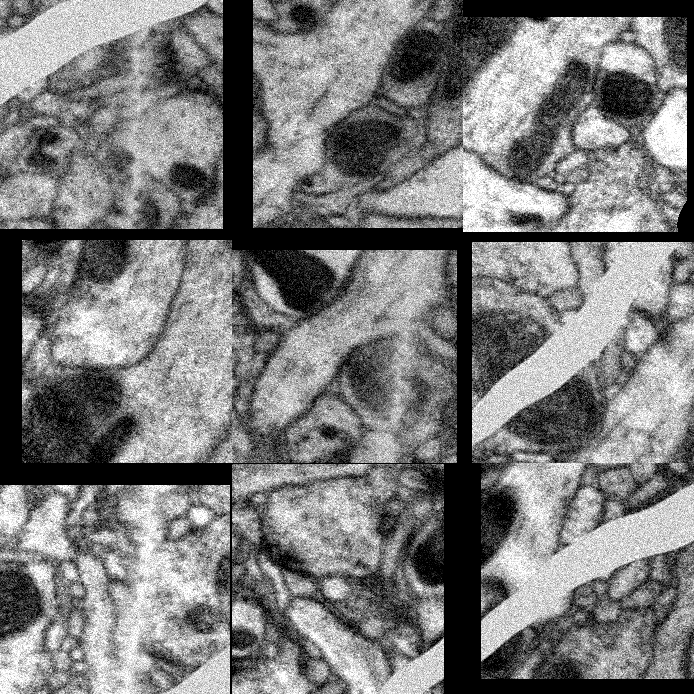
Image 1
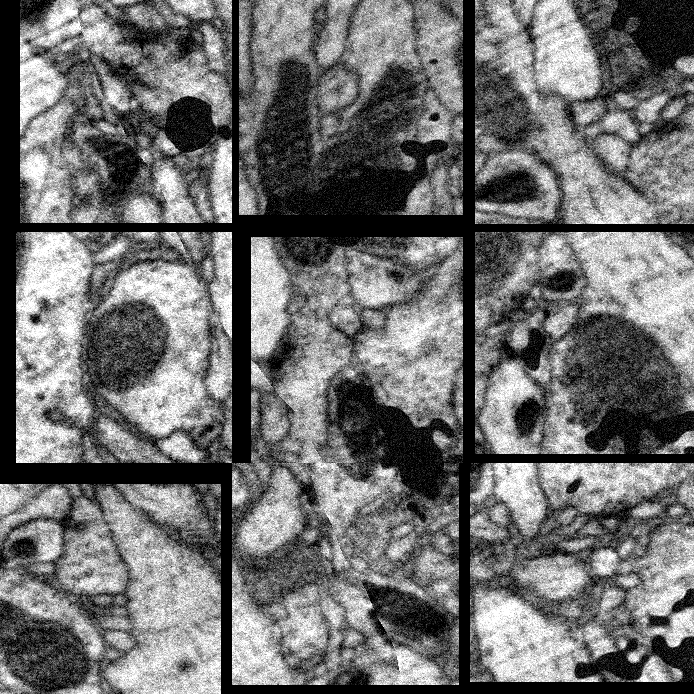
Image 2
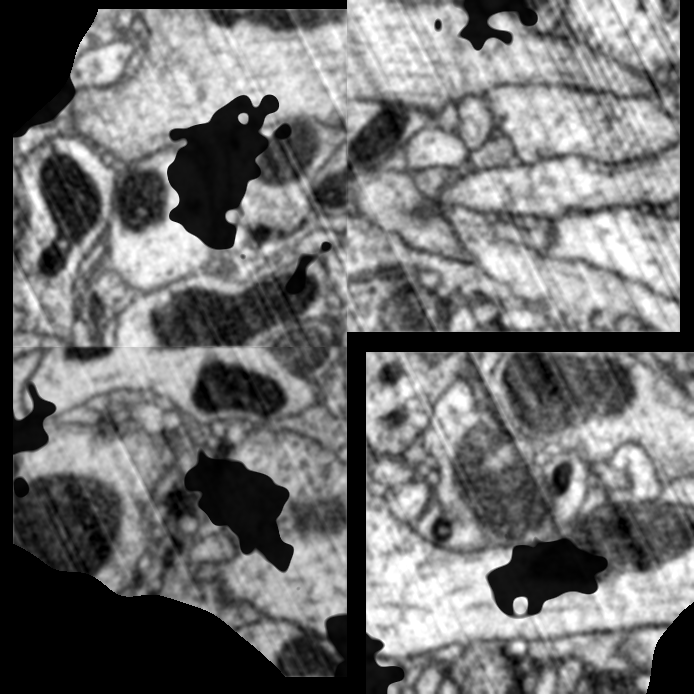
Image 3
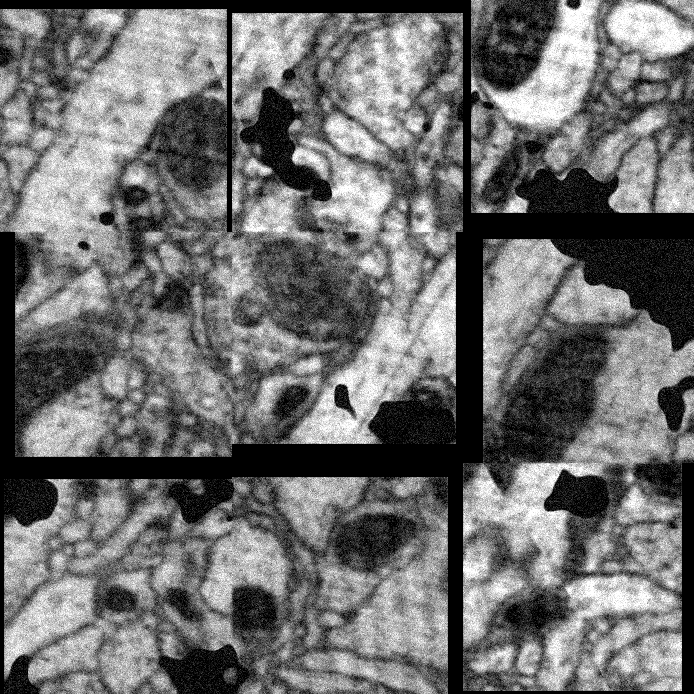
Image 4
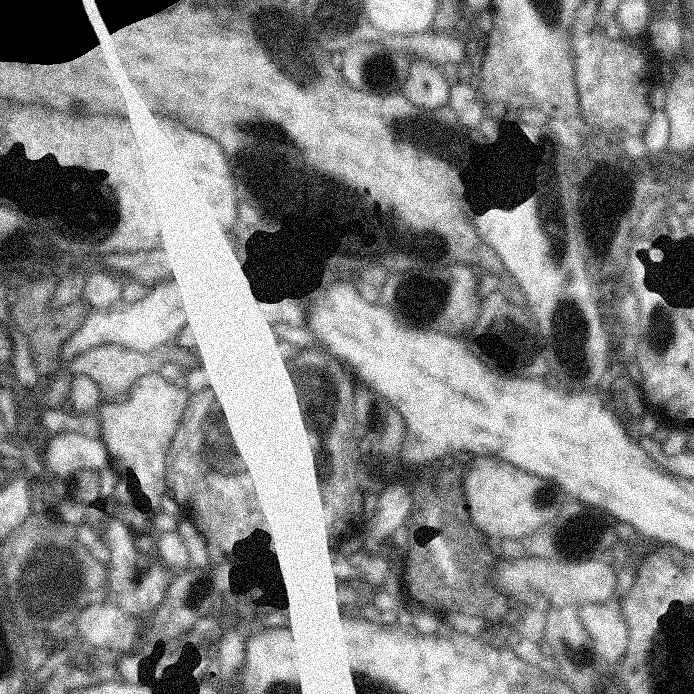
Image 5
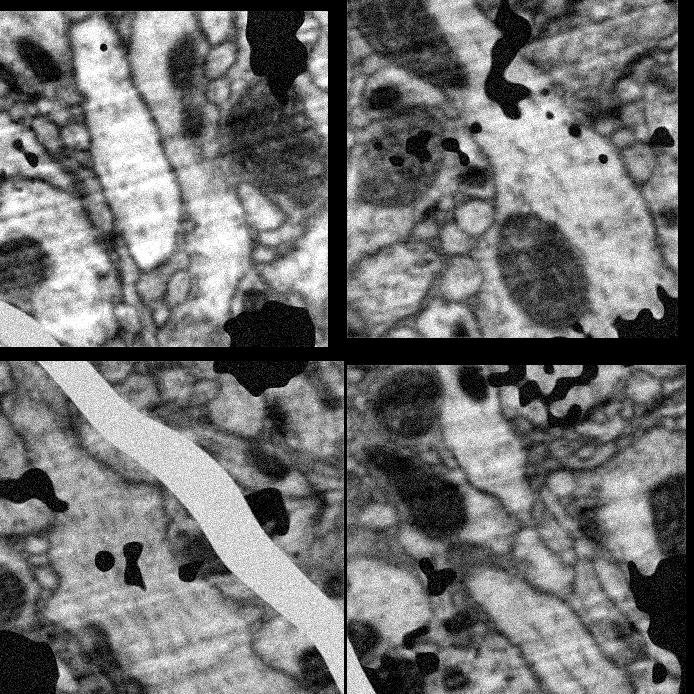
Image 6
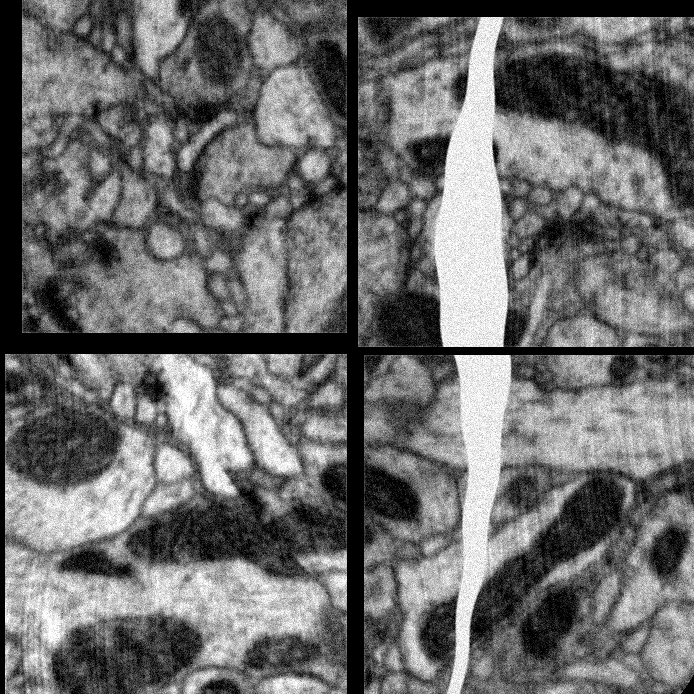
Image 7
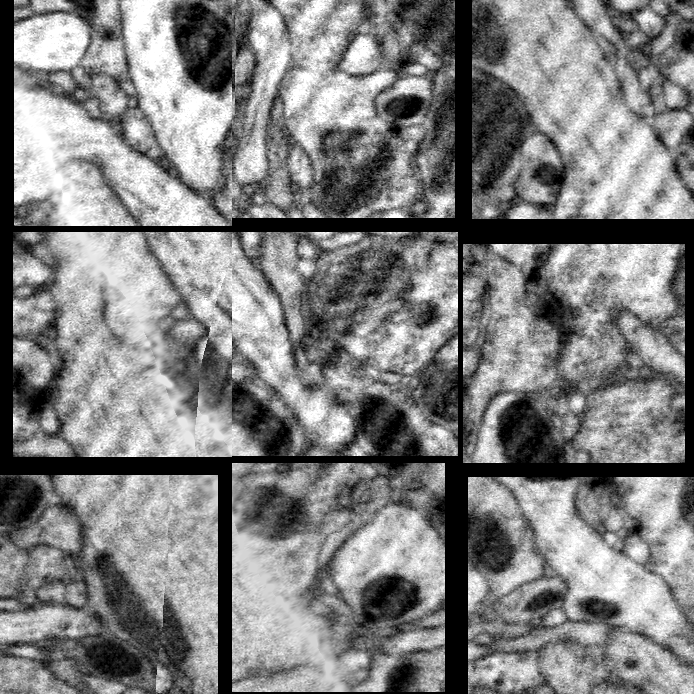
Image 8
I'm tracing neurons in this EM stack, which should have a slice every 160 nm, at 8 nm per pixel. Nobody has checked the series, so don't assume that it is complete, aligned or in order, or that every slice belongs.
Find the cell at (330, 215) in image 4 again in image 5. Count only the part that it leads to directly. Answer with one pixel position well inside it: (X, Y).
(137, 435)

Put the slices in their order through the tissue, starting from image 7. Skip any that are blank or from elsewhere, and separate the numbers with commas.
7, 5, 1, 4, 8, 3, 6, 2

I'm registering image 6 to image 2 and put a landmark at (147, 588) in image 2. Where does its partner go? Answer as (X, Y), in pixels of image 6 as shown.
(84, 521)

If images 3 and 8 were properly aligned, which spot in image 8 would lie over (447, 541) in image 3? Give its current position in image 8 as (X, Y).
(551, 169)

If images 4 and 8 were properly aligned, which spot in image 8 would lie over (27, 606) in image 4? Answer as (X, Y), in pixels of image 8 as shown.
(661, 596)

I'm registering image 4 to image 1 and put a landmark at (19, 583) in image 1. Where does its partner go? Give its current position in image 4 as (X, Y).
(82, 325)

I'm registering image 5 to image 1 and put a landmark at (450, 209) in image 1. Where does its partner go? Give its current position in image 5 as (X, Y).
(567, 244)

